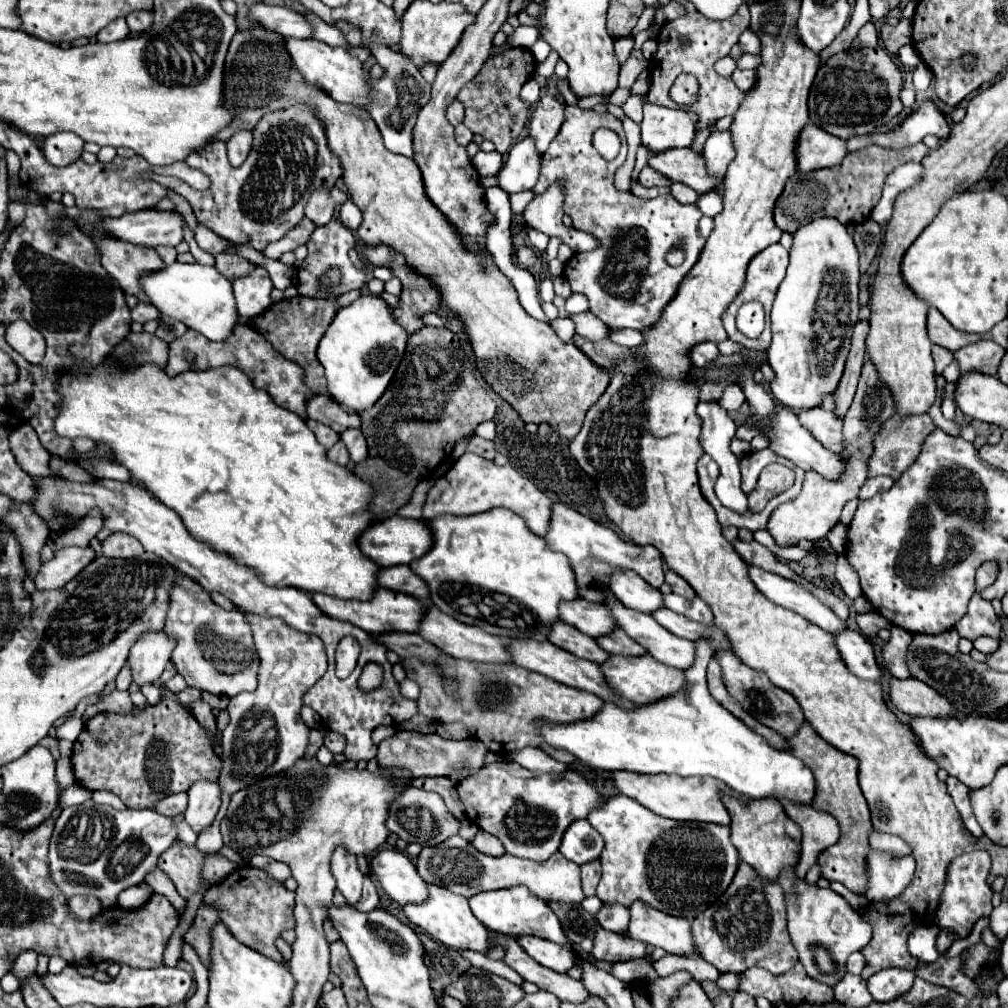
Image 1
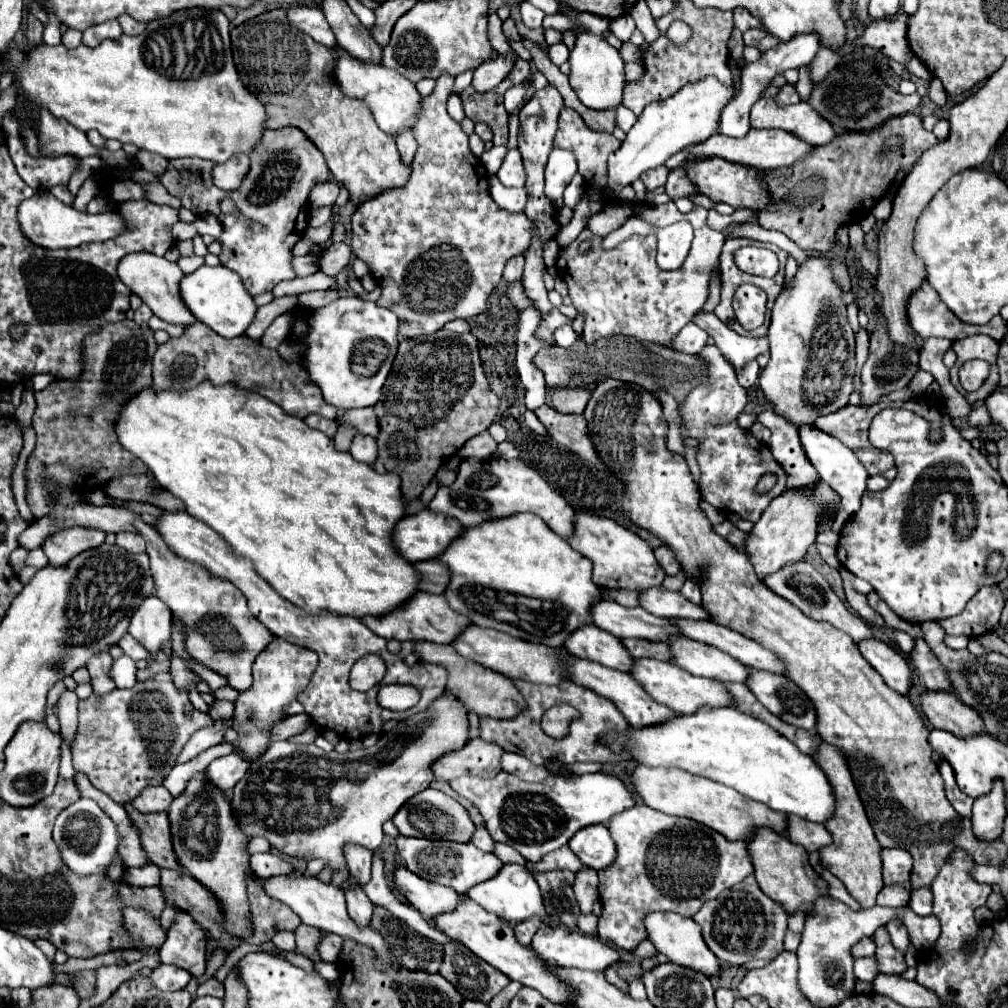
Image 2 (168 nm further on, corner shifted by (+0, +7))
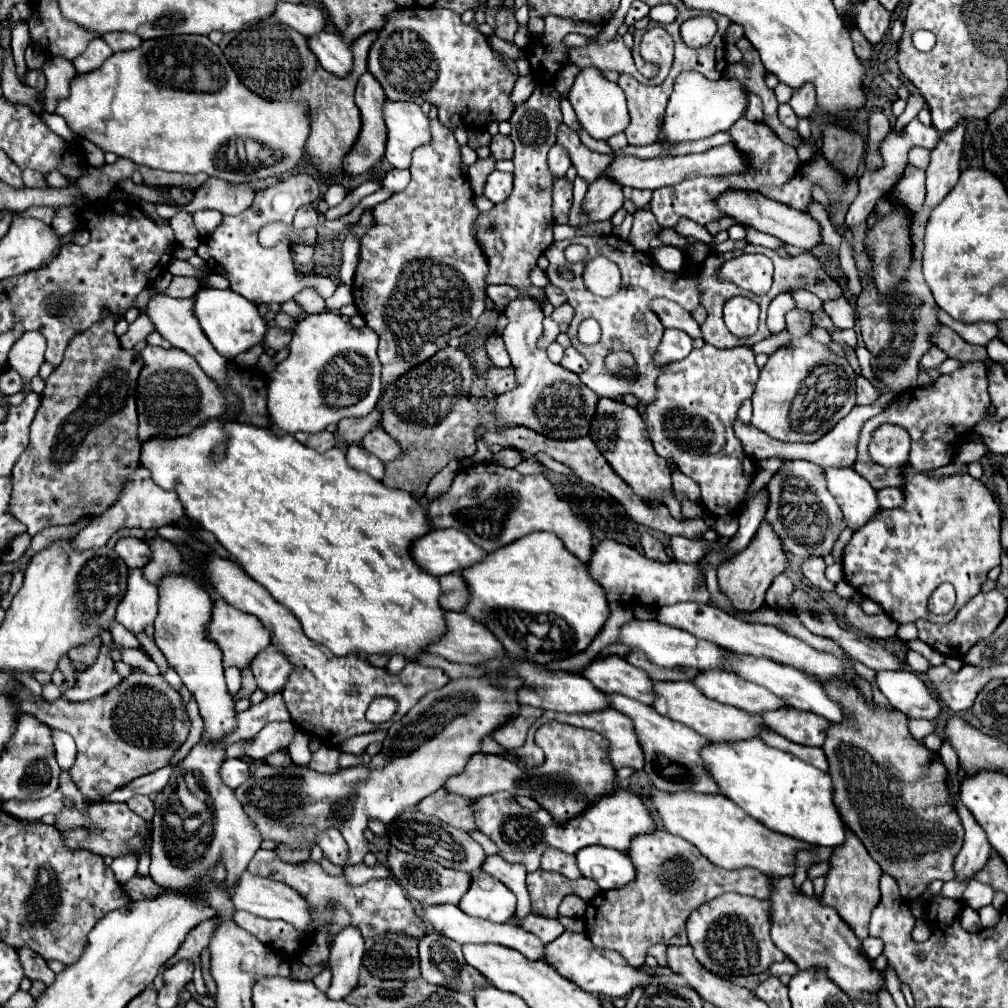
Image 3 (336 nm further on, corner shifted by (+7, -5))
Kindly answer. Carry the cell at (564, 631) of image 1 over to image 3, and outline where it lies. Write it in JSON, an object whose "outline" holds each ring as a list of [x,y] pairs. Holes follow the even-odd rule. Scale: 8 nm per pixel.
{"outline":[[[618,656],[594,660],[584,676],[604,694],[622,694],[646,706],[654,704],[654,680]]]}

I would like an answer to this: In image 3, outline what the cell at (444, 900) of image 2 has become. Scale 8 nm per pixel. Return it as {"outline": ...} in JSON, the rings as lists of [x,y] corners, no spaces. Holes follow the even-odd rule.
{"outline":[[[440,904],[440,906],[434,906],[434,908],[422,906],[422,916],[428,920],[430,926],[434,926],[436,932],[440,932],[440,934],[456,940],[458,944],[502,944],[502,946],[506,946],[506,948],[512,948],[512,950],[522,952],[528,960],[548,962],[542,940],[538,940],[534,934],[526,932],[526,930],[524,930],[522,926],[518,926],[516,922],[494,924],[494,922],[490,922],[490,920],[472,918],[472,916],[466,916],[458,906],[452,906],[452,904]]]}

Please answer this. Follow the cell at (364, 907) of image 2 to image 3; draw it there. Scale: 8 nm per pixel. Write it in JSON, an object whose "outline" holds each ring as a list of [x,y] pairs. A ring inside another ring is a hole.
{"outline":[[[344,928],[330,946],[328,968],[332,972],[332,982],[328,988],[328,998],[342,1000],[346,998],[360,980],[360,966],[364,956],[364,940],[358,928]]]}

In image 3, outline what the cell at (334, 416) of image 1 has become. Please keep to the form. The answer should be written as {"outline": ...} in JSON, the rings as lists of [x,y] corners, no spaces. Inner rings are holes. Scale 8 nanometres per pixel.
{"outline":[[[376,428],[370,434],[366,434],[362,438],[360,446],[366,448],[368,452],[372,452],[374,456],[378,456],[382,462],[396,460],[398,452],[402,452],[402,448],[398,448],[398,442],[394,438],[390,438],[382,428]]]}

